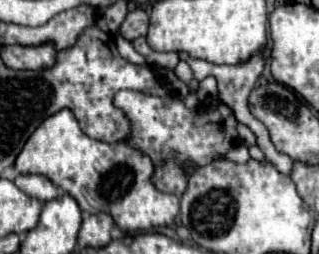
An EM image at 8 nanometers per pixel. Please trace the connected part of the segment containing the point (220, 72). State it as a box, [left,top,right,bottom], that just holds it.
[178,52,293,175]

